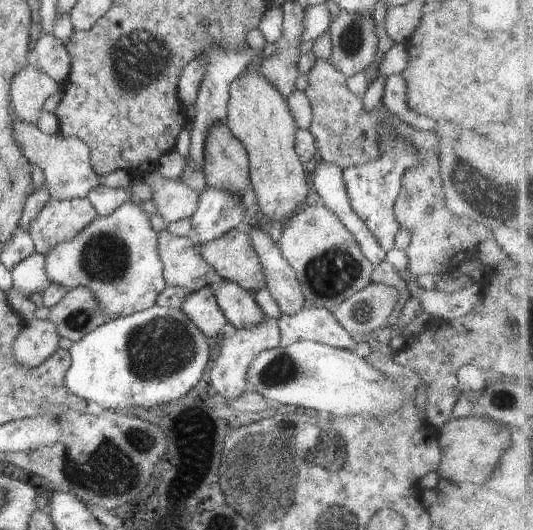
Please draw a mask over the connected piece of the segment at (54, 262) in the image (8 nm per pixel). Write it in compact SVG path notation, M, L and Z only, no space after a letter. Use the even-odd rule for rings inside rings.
M125 202L109 216L95 218L73 240L61 242L53 246L48 254L44 254L47 278L53 284L65 286L69 291L75 287L85 286L95 296L97 306L101 308L105 318L126 317L155 306L157 297L167 288L157 246L157 232L151 224L150 213L145 212L141 202Z

